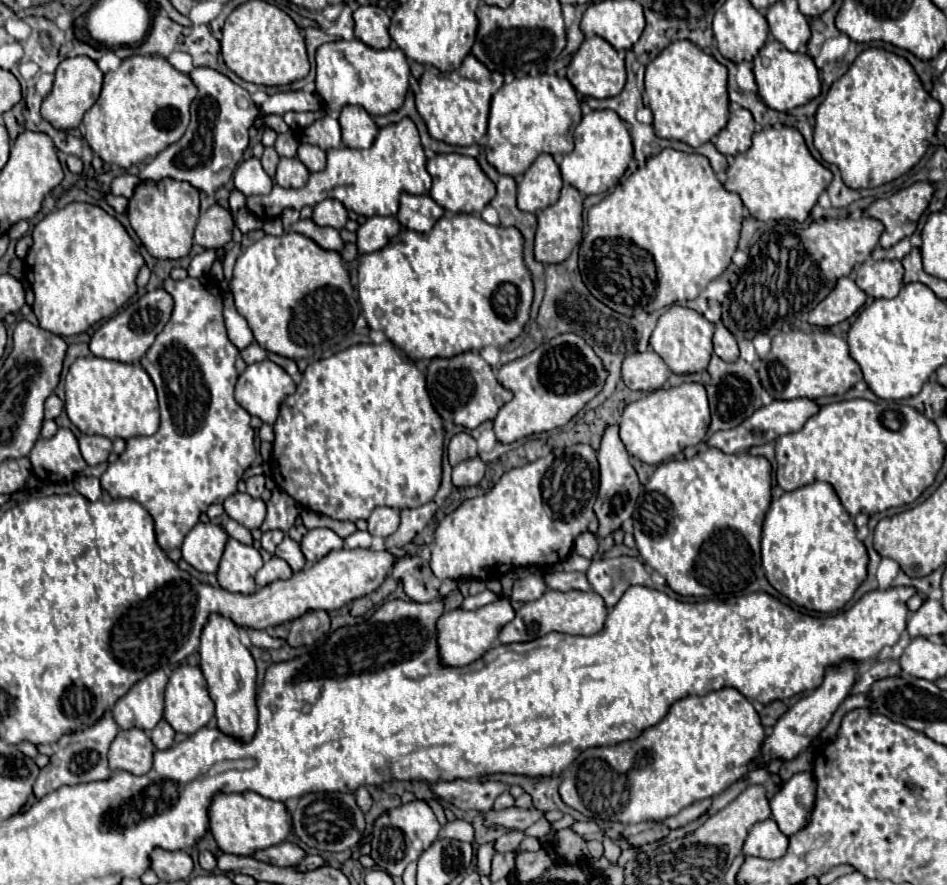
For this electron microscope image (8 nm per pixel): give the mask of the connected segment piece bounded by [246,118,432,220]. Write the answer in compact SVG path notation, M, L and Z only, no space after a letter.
M402 118L396 124L380 128L376 140L370 148L354 150L348 146L332 148L328 154L328 166L322 172L310 174L310 180L302 188L282 188L274 184L272 192L266 196L248 196L246 208L260 220L276 218L284 208L300 210L304 206L316 206L326 198L340 200L348 210L370 216L396 216L398 200L402 192L408 194L428 194L430 192L430 174L426 170L426 156L420 144L418 130L410 118Z

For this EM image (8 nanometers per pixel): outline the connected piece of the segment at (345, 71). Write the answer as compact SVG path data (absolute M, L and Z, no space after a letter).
M336 40L336 42L326 42L316 50L316 92L322 96L326 110L338 112L346 104L356 104L362 106L370 116L380 116L394 112L402 106L404 96L408 92L408 78L410 78L410 68L406 62L406 56L400 48L386 48L386 50L374 50L366 46L360 40Z

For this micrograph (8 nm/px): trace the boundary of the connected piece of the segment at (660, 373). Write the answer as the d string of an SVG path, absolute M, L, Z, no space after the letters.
M654 350L634 352L632 356L626 356L622 362L622 380L630 390L658 390L666 384L668 376L668 366Z

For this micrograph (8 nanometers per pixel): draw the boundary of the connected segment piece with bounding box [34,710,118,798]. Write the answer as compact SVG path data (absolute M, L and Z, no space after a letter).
M104 712L104 716L90 728L74 732L74 734L64 734L56 746L54 754L50 756L48 766L42 768L40 776L36 778L34 784L34 794L36 798L46 796L48 792L60 788L60 784L78 784L78 782L88 782L88 780L104 780L104 776L110 776L108 768L108 748L112 740L116 738L118 724L112 718L112 712Z

